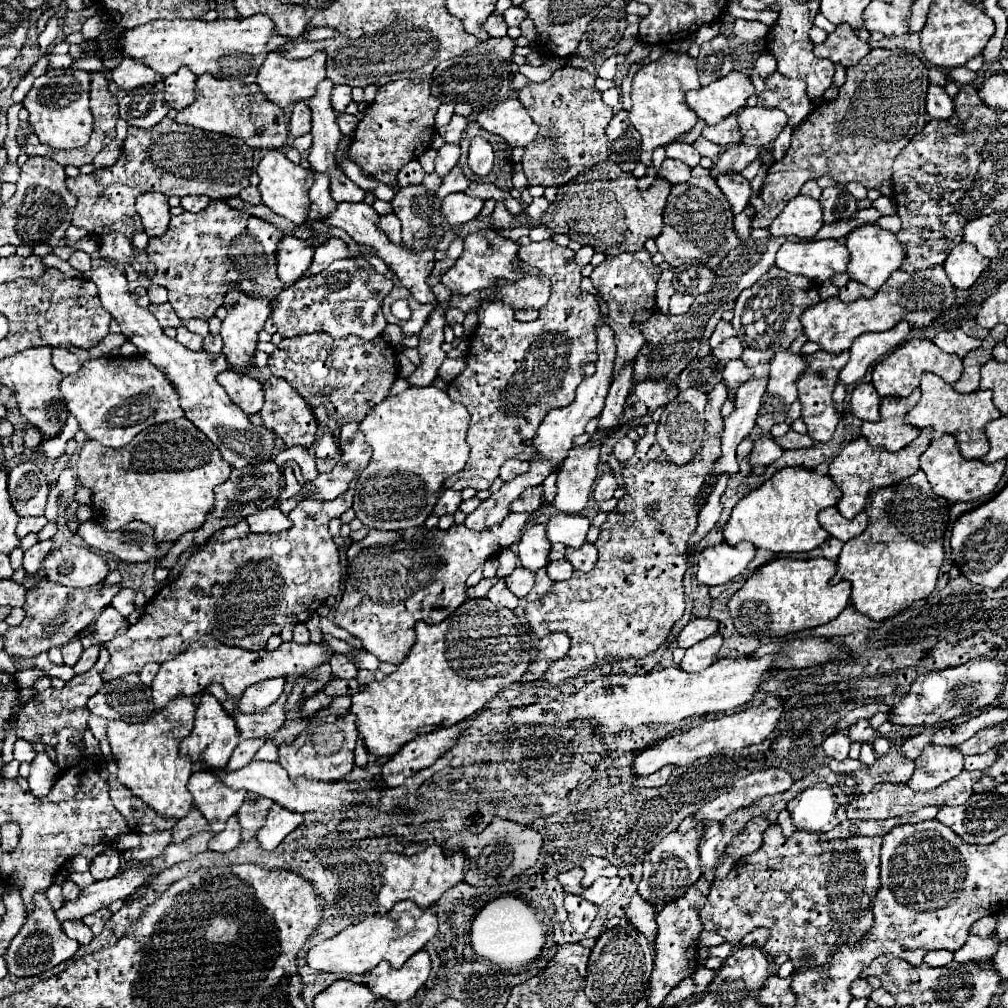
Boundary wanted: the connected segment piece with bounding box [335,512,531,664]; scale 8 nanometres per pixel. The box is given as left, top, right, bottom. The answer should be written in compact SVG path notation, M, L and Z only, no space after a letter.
M509 514L501 524L495 524L493 528L485 530L485 532L473 532L469 530L465 524L453 524L449 530L439 530L439 528L427 528L427 526L415 526L415 528L405 528L405 532L397 532L397 530L369 530L367 536L359 542L353 542L347 550L347 576L345 576L345 592L343 592L343 598L341 602L337 604L337 610L335 610L335 624L349 630L353 636L357 636L365 650L375 654L381 662L389 662L389 664L401 664L401 660L405 660L405 656L409 654L411 646L415 644L415 622L417 620L425 620L427 624L437 624L441 620L445 620L455 608L459 608L465 600L467 600L467 586L465 586L465 580L479 568L485 564L485 560L489 560L491 556L497 556L503 548L509 548L513 542L517 542L523 526L529 522L529 514Z

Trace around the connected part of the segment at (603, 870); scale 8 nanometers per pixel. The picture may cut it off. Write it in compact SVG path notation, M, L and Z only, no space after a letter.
M587 856L585 866L581 866L581 868L585 870L585 876L581 880L583 888L591 886L601 876L617 876L617 868L599 856Z

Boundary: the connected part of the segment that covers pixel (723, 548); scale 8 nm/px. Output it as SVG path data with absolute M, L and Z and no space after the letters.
M721 542L705 548L697 560L697 580L707 586L727 584L747 568L747 564L755 558L755 552L757 548L751 542L741 542L737 546Z

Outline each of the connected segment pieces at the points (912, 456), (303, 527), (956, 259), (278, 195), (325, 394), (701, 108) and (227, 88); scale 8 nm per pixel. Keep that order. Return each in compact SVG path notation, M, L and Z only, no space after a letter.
M923 428L921 434L913 440L913 444L909 444L901 452L887 452L887 450L883 452L879 448L869 446L869 442L865 438L859 438L855 442L847 444L841 450L841 454L829 464L829 476L833 478L833 482L837 484L837 488L843 492L843 498L837 504L839 512L845 518L855 518L865 508L865 498L875 488L893 486L899 480L913 476L919 470L919 456L929 448L929 442L931 442L929 434L931 434L931 428Z
M353 486L341 498L335 500L301 500L291 512L289 518L293 526L285 532L277 534L249 534L231 542L207 542L201 550L197 550L181 568L179 578L165 584L157 596L145 606L141 620L131 626L125 634L109 640L105 650L109 652L109 668L101 672L105 682L113 678L121 678L125 674L139 674L147 662L163 664L177 656L177 652L185 652L193 640L199 640L205 632L217 636L223 644L245 648L245 650L261 650L267 646L267 640L273 634L281 634L287 624L307 622L315 610L325 604L329 596L339 594L341 580L341 564L339 550L329 534L329 520L341 516L353 504Z
M961 242L951 250L943 266L951 284L955 288L965 290L979 278L979 274L987 268L987 264L989 264L989 258L981 256L977 248L973 248L973 244Z
M269 150L263 160L257 166L257 174L261 178L259 182L259 192L261 192L261 200L265 206L269 206L273 212L277 212L279 216L289 218L295 224L303 224L307 220L309 214L309 190L313 186L313 170L305 170L301 164L293 164L291 160L285 158L283 152L279 150Z
M303 334L303 336L295 336L295 338L283 338L281 344L277 344L275 352L269 356L269 370L275 376L287 380L311 404L311 408L319 420L319 430L315 434L315 442L309 448L309 454L315 458L317 470L321 474L331 472L335 468L337 460L341 458L341 450L337 448L337 436L339 436L341 426L351 420L361 422L375 404L385 400L391 384L399 376L395 348L391 344L387 344L381 336L371 342L361 340L359 336L347 336L347 338L335 340L327 334Z
M729 72L709 86L687 92L687 104L701 120L705 120L705 124L717 124L725 116L743 108L753 90L755 88L745 74Z
M213 74L197 78L197 100L177 114L179 124L189 124L207 132L227 134L245 140L251 148L281 148L287 142L289 130L283 110L277 104L269 104L257 84L245 84L241 80L219 80Z

